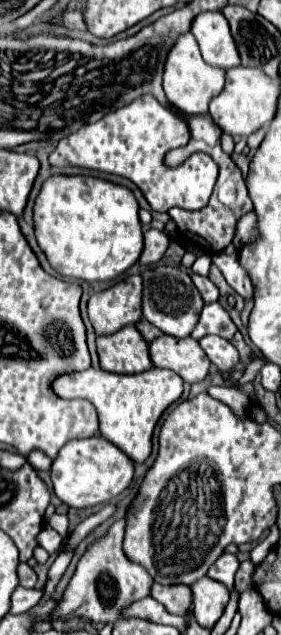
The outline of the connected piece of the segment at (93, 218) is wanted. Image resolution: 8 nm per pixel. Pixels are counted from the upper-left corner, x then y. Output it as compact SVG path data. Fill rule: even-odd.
M52 175L34 203L34 233L52 269L84 281L112 281L142 253L138 201L128 187L82 175Z

